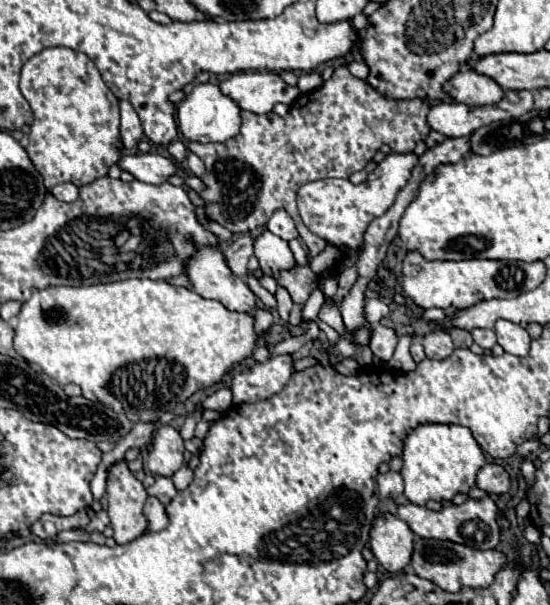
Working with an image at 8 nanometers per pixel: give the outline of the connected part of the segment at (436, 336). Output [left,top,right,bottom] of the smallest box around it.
[421,330,455,360]

